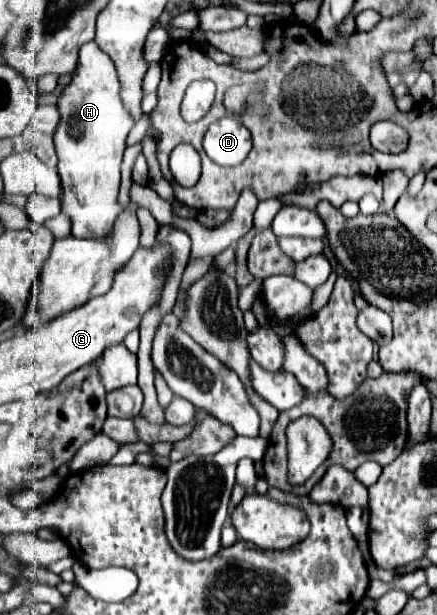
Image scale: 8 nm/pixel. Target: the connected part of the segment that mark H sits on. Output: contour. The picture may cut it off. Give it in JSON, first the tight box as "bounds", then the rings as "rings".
{"bounds":[55,42,137,238],"rings":[[[87,42],[79,50],[79,62],[71,74],[71,82],[61,90],[57,110],[59,126],[55,130],[55,148],[59,156],[59,176],[63,184],[61,210],[73,222],[77,238],[107,238],[115,218],[123,210],[117,204],[121,160],[125,138],[137,124],[131,110],[119,98],[119,76],[111,58],[99,50],[97,42]]]}

